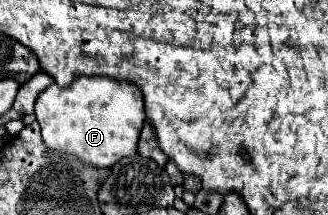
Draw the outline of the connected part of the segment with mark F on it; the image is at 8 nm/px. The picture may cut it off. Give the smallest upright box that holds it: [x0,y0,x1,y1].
[35,76,145,168]

